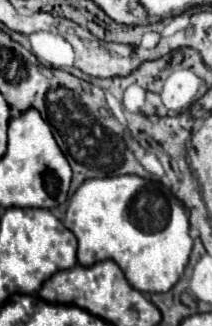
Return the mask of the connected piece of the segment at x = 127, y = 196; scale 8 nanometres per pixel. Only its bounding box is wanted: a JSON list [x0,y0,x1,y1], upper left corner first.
[63,174,193,294]

